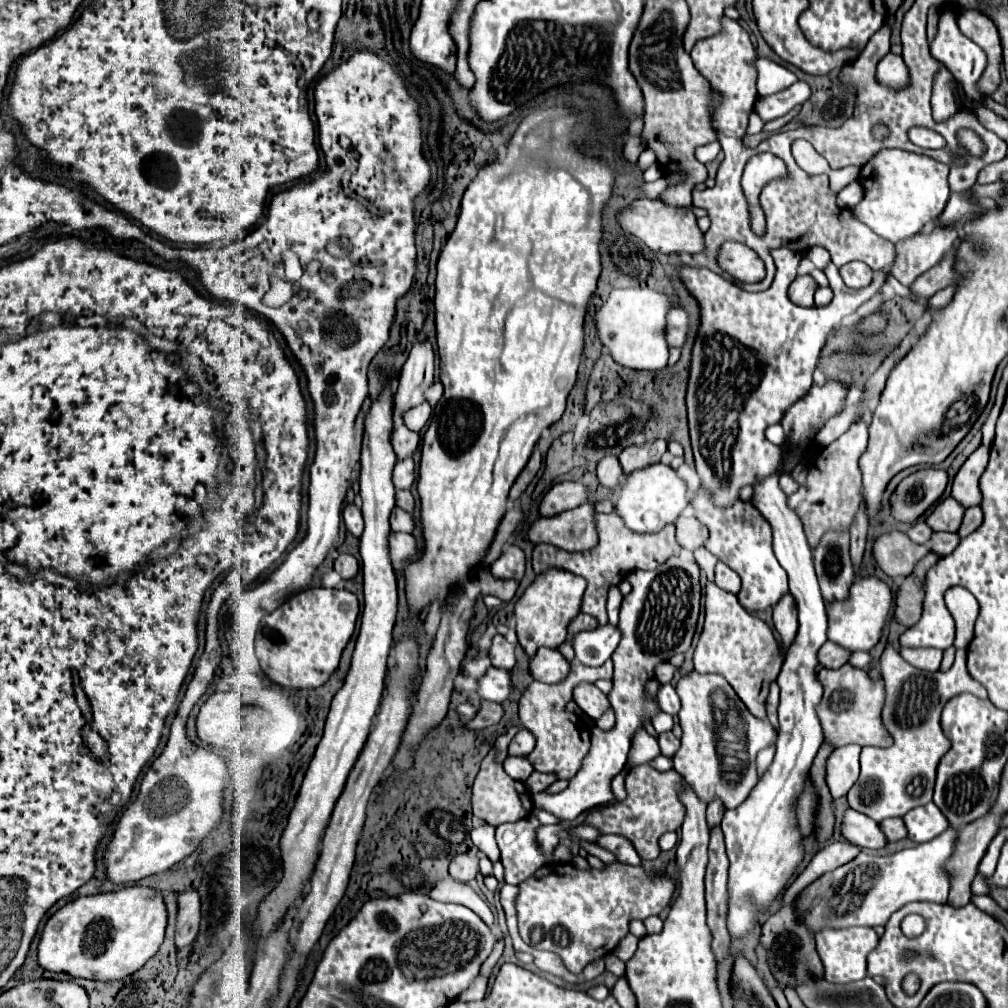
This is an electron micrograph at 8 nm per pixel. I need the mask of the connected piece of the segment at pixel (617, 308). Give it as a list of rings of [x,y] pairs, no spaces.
[[[626,288],[614,290],[604,306],[596,312],[596,326],[600,340],[610,356],[622,366],[634,370],[660,370],[668,364],[668,342],[664,336],[666,314],[672,310],[672,302],[666,294],[652,288]]]

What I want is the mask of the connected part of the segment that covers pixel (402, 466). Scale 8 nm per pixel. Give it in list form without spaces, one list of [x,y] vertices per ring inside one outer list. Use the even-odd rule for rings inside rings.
[[[406,458],[406,460],[400,460],[394,468],[394,486],[398,490],[408,490],[412,488],[416,482],[416,470],[414,470],[414,460],[412,458]]]

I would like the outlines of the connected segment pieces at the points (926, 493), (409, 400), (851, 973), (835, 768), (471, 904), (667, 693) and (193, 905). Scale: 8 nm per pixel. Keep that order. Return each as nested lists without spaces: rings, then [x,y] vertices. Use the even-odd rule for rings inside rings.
[[[922,468],[904,478],[890,498],[894,518],[916,522],[946,490],[948,474],[940,468]]]
[[[416,342],[414,344],[406,364],[402,366],[398,380],[400,380],[400,386],[394,394],[394,416],[404,416],[404,412],[408,412],[410,408],[424,402],[426,388],[430,388],[434,384],[434,352],[432,352],[432,346],[428,342],[422,342],[422,344]]]
[[[822,928],[816,932],[816,948],[824,964],[824,978],[832,984],[846,984],[866,976],[866,956],[878,944],[878,934],[872,928]]]
[[[848,744],[848,746],[836,748],[830,754],[828,768],[826,768],[826,782],[828,782],[830,794],[834,796],[834,800],[844,796],[858,780],[860,750],[862,748],[858,744]]]
[[[442,880],[438,882],[430,892],[428,892],[430,898],[438,900],[438,902],[454,902],[454,904],[462,904],[470,910],[474,910],[488,926],[492,926],[494,922],[494,916],[492,916],[492,910],[488,908],[488,904],[468,886],[468,884],[462,884],[458,880]]]
[[[672,684],[660,686],[660,690],[658,690],[658,702],[660,702],[662,712],[666,712],[670,716],[676,716],[678,710],[680,710],[680,698],[676,696],[676,690],[674,690]]]
[[[182,892],[178,896],[178,924],[176,946],[186,948],[194,942],[200,924],[200,896],[198,892]]]

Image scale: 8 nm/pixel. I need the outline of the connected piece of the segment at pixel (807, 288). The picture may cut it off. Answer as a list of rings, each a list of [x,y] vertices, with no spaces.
[[[798,276],[792,284],[790,284],[790,290],[788,290],[788,296],[794,304],[798,306],[814,306],[814,292],[816,292],[818,284],[814,282],[812,276]]]

